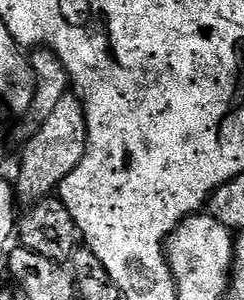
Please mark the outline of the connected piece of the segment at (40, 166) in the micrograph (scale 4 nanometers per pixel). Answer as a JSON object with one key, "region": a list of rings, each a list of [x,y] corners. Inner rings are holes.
{"region":[[[74,94],[62,97],[55,110],[25,145],[22,163],[18,166],[16,194],[21,201],[23,198],[26,204],[33,204],[51,197],[86,154],[86,115],[81,99]]]}

